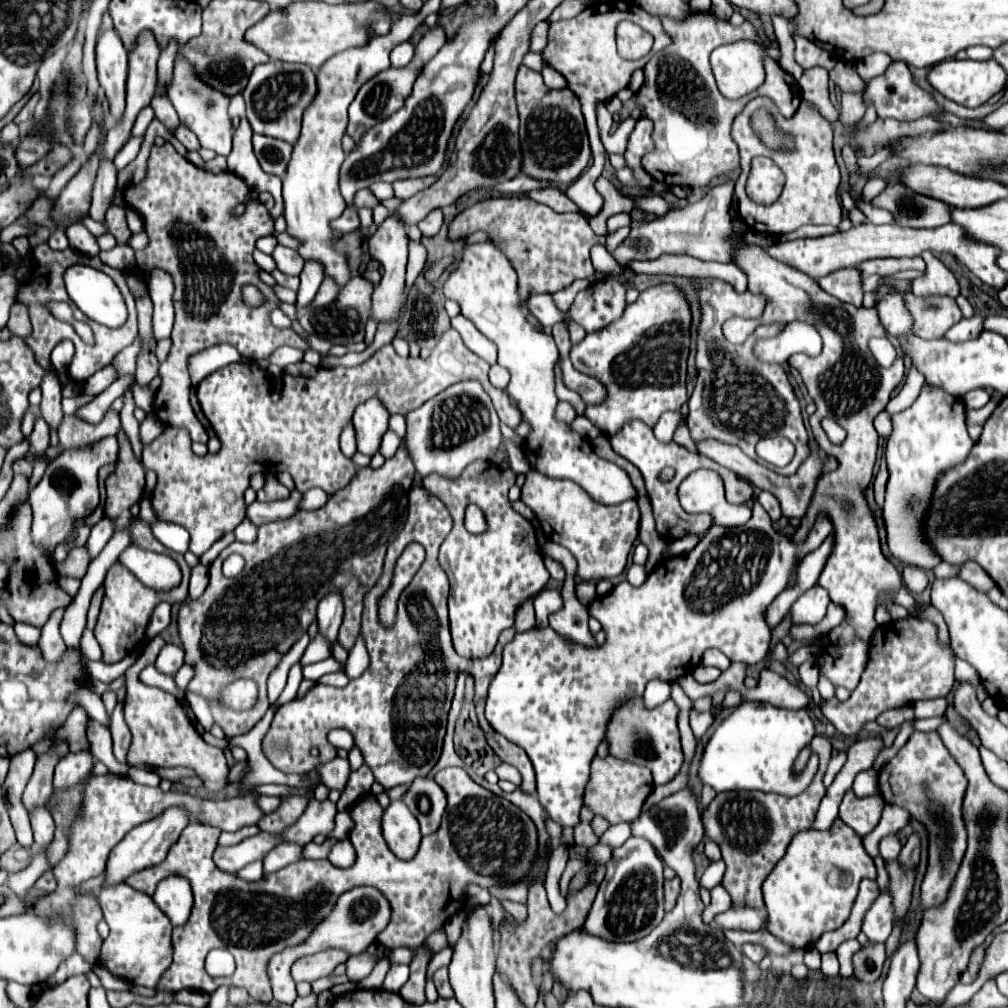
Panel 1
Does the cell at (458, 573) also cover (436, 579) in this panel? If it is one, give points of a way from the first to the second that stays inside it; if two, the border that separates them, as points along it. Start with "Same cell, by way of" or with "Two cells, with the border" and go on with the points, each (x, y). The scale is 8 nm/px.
Two cells, with the border (453, 519), (455, 528), (449, 533), (449, 536), (443, 541), (438, 550), (439, 565), (447, 574), (450, 583), (447, 600), (450, 632)

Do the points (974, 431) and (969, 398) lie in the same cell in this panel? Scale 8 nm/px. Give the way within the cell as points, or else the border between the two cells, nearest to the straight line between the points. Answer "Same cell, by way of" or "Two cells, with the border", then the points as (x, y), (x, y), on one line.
Two cells, with the border (967, 411), (982, 409), (991, 400)

